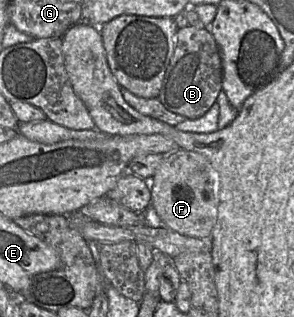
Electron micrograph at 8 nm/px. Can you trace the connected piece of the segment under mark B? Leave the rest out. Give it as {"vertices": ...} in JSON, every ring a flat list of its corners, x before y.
{"vertices":[[186,26,177,30,174,50,158,95,163,106,186,119,203,116,222,90,222,65,218,46,209,28]]}

